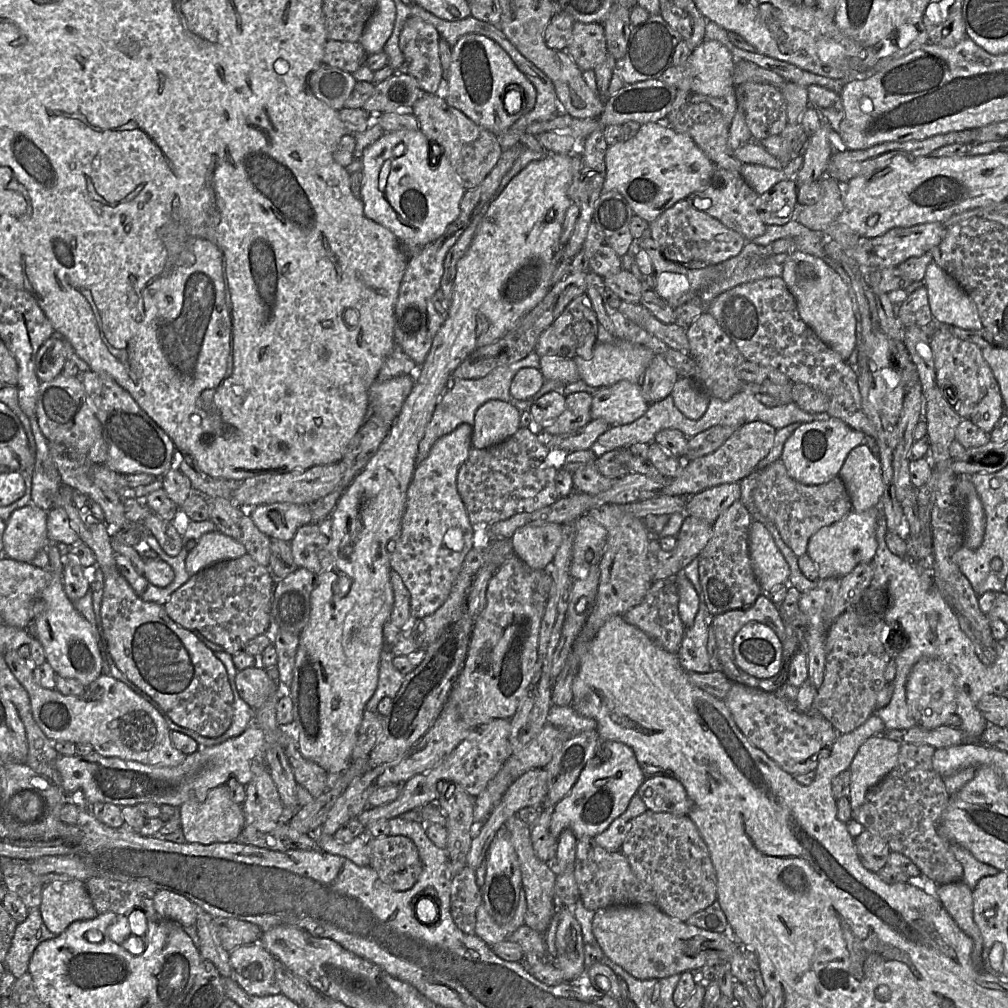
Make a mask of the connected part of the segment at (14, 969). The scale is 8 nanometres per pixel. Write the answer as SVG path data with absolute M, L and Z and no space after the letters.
M39 908L28 909L25 921L18 923L11 946L3 962L16 978L28 972L31 957L40 943L55 938L43 922Z

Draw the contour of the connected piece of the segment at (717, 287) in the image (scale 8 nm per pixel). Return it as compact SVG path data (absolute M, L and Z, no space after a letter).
M748 242L742 251L719 264L714 265L714 269L709 271L709 284L700 293L703 304L713 301L720 294L745 283L757 281L764 278L782 277L783 265L774 261L773 254L768 247Z

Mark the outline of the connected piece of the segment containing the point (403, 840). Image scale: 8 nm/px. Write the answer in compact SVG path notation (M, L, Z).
M405 836L367 839L370 866L395 891L409 890L417 882L422 863L418 849Z

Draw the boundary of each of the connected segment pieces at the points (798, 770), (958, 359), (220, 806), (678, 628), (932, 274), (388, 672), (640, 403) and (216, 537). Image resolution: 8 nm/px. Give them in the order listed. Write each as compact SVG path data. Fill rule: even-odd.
M726 677L732 681L732 686L722 700L748 741L792 776L815 771L820 759L830 754L830 747L841 735L834 726L818 713L802 713L790 707L778 692L764 691L750 682Z
M940 331L931 337L931 349L936 372L936 385L945 393L955 411L972 421L981 430L990 433L1005 414L1005 407L999 384L974 343L962 340L949 331ZM953 388L955 396L948 390Z
M224 784L210 789L202 802L186 801L179 806L181 830L186 842L212 844L217 842L231 842L238 838L245 827L245 817L242 805L230 798L228 787Z
M676 577L659 580L653 583L643 601L629 609L622 617L627 623L644 632L660 648L678 654L687 629L680 618L678 604Z
M933 260L927 266L924 284L934 320L966 330L983 328L976 304Z
M386 645L381 654L378 685L366 705L366 709L371 712L378 712L379 702L385 697L393 699L402 686L405 675L394 667L393 658L389 645Z
M623 380L594 390L591 418L603 419L611 426L627 425L642 417L649 405L640 383Z
M220 531L205 533L196 547L188 552L185 565L189 576L220 561L239 558L247 554L243 544Z

